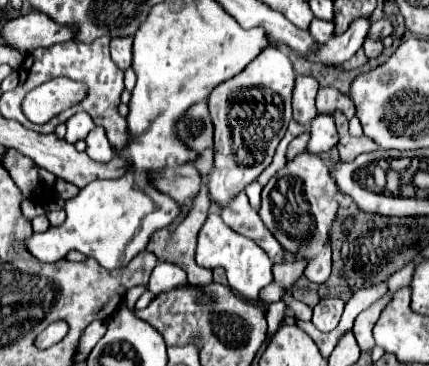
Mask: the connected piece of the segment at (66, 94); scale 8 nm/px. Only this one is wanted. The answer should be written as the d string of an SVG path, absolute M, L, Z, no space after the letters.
M66 77L52 79L42 83L42 87L32 89L24 101L38 101L38 117L42 117L42 125L48 123L58 113L78 105L78 101L86 99L86 85L80 81L70 81Z

